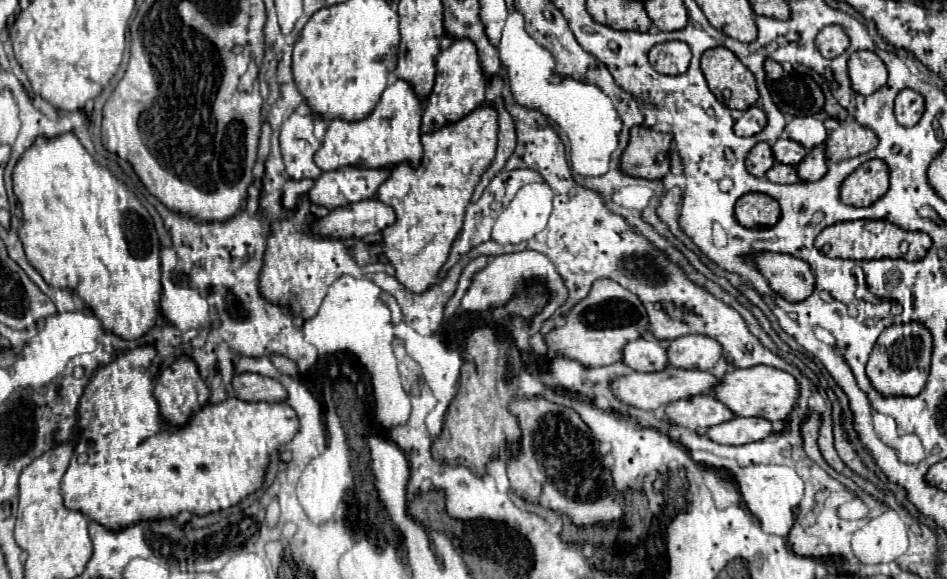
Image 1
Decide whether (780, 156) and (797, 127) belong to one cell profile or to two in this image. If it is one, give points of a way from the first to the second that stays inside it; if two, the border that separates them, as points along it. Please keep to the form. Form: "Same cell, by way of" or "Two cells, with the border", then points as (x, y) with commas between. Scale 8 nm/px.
Two cells, with the border (784, 136), (801, 144), (807, 151)

